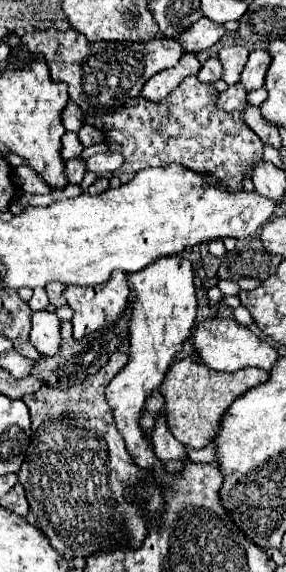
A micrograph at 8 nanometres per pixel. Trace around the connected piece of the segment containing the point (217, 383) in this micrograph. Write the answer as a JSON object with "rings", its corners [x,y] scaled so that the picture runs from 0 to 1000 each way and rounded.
{"rings":[[[682,619],[605,633],[563,668],[563,689],[577,692],[570,727],[598,759],[654,783],[710,783],[738,773],[752,752],[766,748],[766,731],[794,710],[829,699],[836,689],[857,689],[871,678],[892,678],[941,664],[941,650],[920,643],[850,643],[829,650],[752,650],[696,633]]]}

